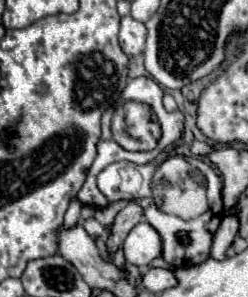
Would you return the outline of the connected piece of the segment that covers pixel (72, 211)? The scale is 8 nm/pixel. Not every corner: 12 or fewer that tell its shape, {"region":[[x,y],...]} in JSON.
{"region":[[72,199],[64,229],[72,229],[80,221],[80,203],[78,199]]}

